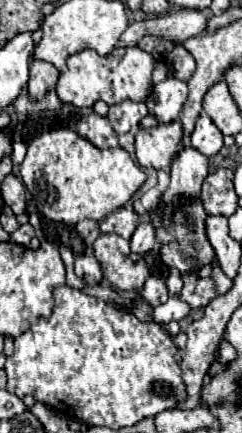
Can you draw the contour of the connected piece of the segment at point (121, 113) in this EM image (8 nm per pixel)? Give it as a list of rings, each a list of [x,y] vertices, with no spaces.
[[[122,102],[122,104],[116,104],[116,106],[110,106],[110,112],[108,112],[108,120],[110,124],[114,126],[116,134],[122,134],[122,132],[130,132],[138,126],[140,118],[144,118],[148,114],[148,108],[144,102]]]

